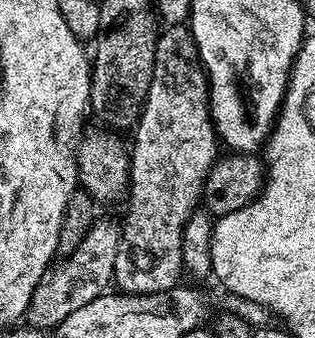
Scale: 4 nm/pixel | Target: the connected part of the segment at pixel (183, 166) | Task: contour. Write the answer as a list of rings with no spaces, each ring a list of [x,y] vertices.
[[[169,24],[160,31],[157,39],[157,51],[155,52],[155,64],[153,65],[153,79],[149,85],[149,95],[145,98],[145,109],[141,111],[141,118],[135,127],[133,142],[131,141],[131,161],[129,164],[129,188],[127,191],[127,203],[129,211],[125,214],[125,222],[121,226],[121,243],[119,252],[115,256],[115,268],[113,269],[113,282],[116,289],[123,294],[147,294],[163,292],[171,289],[182,281],[183,267],[181,265],[181,249],[183,248],[183,230],[187,220],[193,215],[193,211],[198,209],[203,198],[205,189],[205,177],[209,174],[209,169],[219,157],[219,139],[217,131],[213,128],[213,120],[209,113],[209,84],[207,75],[197,57],[197,45],[193,39],[193,31],[185,24]]]

